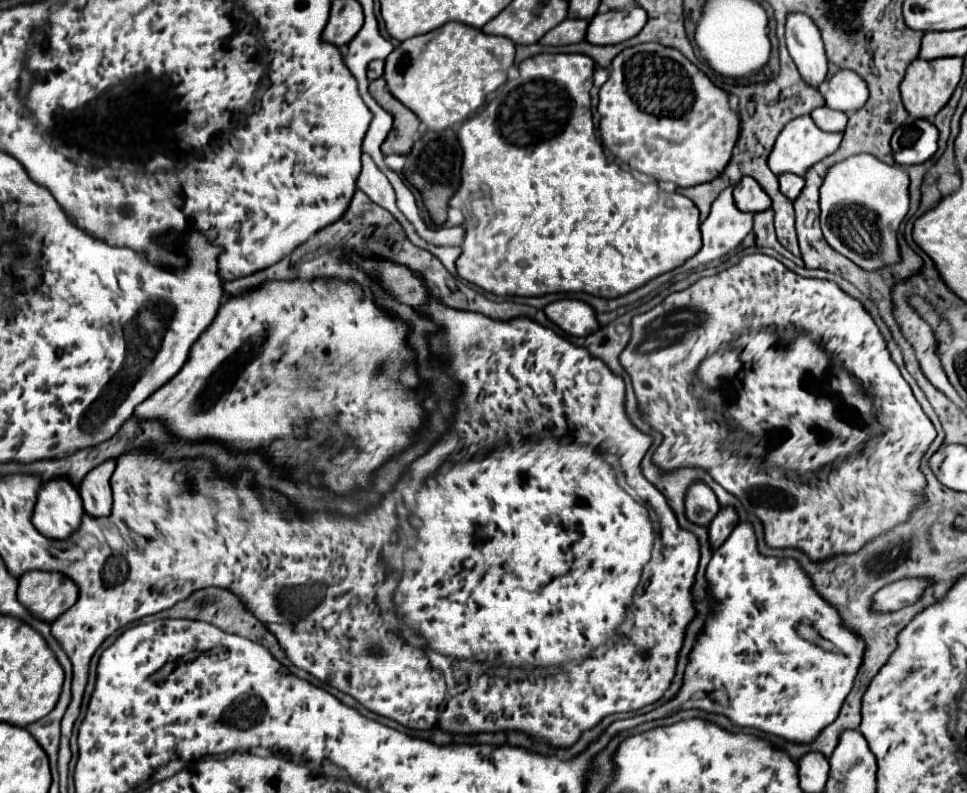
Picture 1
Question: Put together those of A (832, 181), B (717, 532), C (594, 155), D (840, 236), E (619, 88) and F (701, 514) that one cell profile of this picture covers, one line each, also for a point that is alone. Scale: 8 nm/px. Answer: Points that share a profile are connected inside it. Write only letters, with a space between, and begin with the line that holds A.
A D
B
C
E
F

